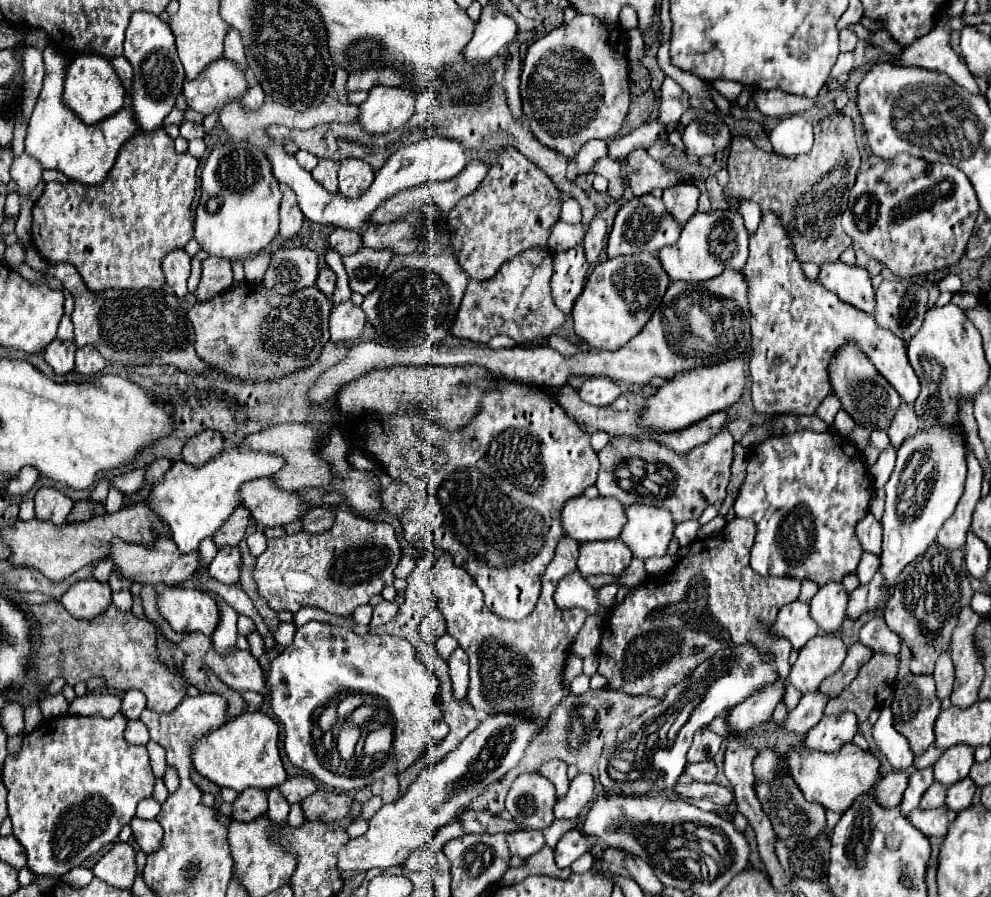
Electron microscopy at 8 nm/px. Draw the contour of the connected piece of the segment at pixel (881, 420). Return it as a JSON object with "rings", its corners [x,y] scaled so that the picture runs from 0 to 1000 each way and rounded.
{"rings":[[[855,385],[847,398],[841,398],[839,429],[841,438],[849,445],[851,456],[861,465],[861,469],[879,480],[895,478],[895,474],[899,474],[899,465],[909,452],[909,443],[903,438],[903,434],[887,416],[883,416],[883,409],[863,385]]]}

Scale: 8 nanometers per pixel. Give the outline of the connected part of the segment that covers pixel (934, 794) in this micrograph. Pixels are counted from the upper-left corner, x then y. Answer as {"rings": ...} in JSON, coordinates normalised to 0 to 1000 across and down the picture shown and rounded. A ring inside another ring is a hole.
{"rings":[[[943,871],[943,873],[933,882],[927,900],[929,900],[929,902],[948,902],[948,900],[952,900],[952,897],[954,897],[954,884],[956,884],[954,875],[950,875],[950,873]]]}

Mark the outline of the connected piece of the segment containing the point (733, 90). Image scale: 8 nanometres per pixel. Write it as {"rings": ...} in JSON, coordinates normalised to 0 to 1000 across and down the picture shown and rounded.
{"rings":[[[719,90],[717,97],[719,97],[721,101],[726,101],[732,110],[738,110],[738,113],[744,110],[746,104],[752,99],[752,97],[748,97],[746,93],[740,93],[740,90]]]}

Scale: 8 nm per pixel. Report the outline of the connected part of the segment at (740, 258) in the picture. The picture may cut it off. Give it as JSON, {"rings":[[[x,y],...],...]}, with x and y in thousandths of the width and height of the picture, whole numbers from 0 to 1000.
{"rings":[[[740,233],[701,237],[701,242],[691,249],[685,269],[665,282],[665,291],[677,313],[713,313],[732,300],[748,302],[752,298],[754,264],[756,260]]]}

